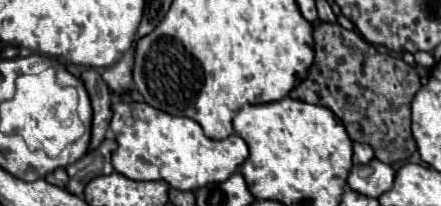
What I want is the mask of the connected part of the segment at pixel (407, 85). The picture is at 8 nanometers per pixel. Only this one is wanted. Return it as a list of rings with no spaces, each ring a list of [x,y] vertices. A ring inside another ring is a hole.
[[[325,22],[317,24],[313,38],[315,38],[315,62],[309,70],[307,80],[301,82],[289,96],[307,104],[319,104],[333,110],[333,114],[345,124],[349,138],[353,142],[369,144],[375,150],[377,160],[385,164],[409,160],[409,156],[417,150],[415,140],[411,136],[411,100],[421,88],[417,72],[401,58],[377,52],[357,32],[345,30],[339,24],[325,24]]]

